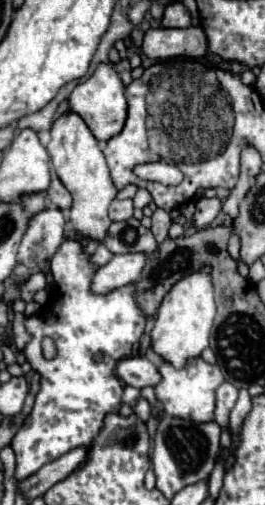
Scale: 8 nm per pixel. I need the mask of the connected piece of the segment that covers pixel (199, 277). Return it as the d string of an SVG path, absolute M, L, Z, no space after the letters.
M201 266L193 274L181 278L169 294L163 298L157 320L151 332L151 348L175 368L183 368L189 358L199 356L209 346L209 332L215 318L215 298L213 298L213 280L209 266Z

